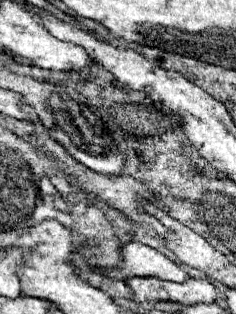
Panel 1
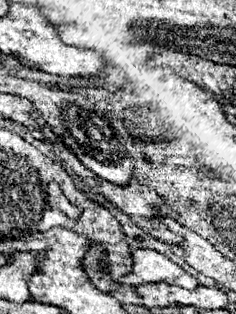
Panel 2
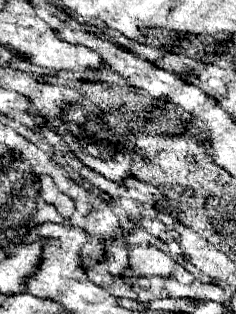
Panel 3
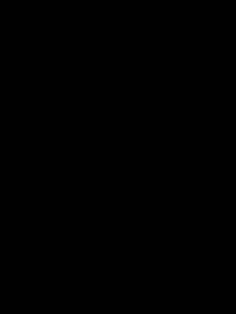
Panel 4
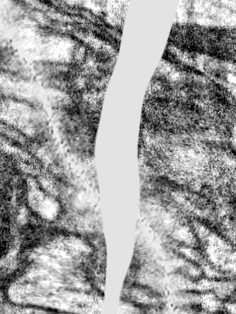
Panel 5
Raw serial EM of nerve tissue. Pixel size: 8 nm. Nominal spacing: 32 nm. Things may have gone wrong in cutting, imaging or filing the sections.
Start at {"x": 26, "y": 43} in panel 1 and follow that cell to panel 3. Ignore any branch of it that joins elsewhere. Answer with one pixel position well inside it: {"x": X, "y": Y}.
{"x": 16, "y": 27}

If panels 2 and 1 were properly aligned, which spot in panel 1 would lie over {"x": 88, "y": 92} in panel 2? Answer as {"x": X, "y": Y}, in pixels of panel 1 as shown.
{"x": 80, "y": 86}

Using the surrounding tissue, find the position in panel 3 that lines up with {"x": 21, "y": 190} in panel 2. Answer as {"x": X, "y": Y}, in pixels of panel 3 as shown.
{"x": 13, "y": 184}

